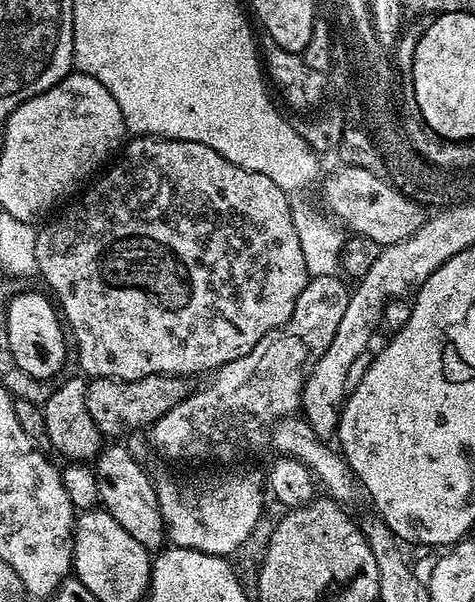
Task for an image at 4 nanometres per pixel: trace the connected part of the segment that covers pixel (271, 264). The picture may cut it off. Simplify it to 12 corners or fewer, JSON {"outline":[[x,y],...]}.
{"outline":[[131,137],[36,240],[87,379],[213,372],[308,281],[287,191]]}

